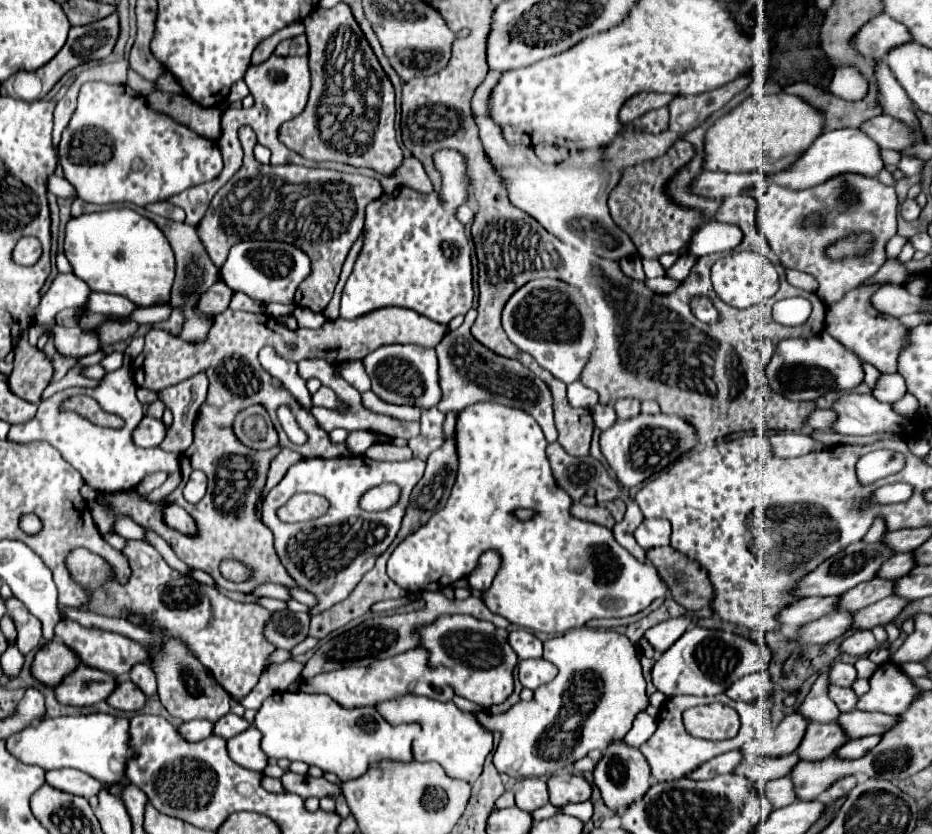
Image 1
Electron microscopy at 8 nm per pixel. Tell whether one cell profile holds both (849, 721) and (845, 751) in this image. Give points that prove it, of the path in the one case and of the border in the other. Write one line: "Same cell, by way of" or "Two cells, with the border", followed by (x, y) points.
Two cells, with the border (847, 739), (858, 739), (871, 735), (881, 735)

